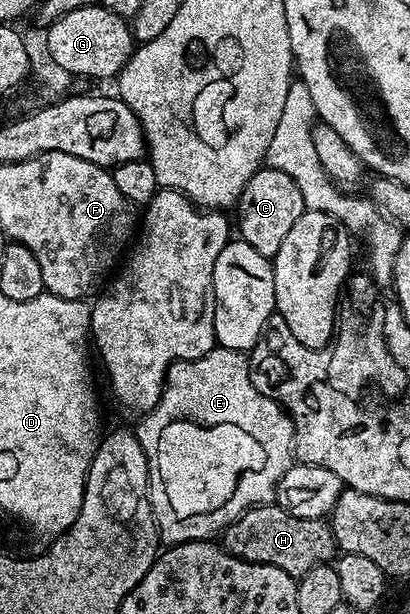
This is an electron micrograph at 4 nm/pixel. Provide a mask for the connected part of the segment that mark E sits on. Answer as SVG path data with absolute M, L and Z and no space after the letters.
M218 346L208 351L202 358L193 358L191 362L172 363L166 374L166 389L162 392L162 399L156 404L156 408L145 415L141 421L142 423L136 426L136 433L150 465L150 507L154 513L154 523L158 525L161 541L166 544L196 542L221 535L222 531L227 526L231 526L244 511L251 510L253 506L273 503L278 481L292 465L294 458L294 423L291 422L290 415L277 402L264 396L252 384L250 363L247 355L241 350L229 350Z

